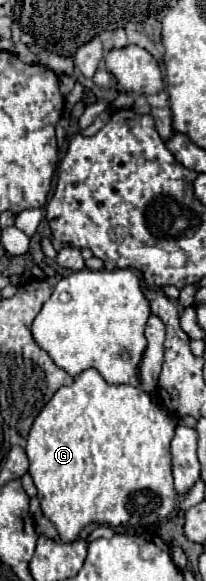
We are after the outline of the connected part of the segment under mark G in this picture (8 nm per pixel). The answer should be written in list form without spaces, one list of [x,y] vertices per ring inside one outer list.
[[[85,369],[73,385],[61,387],[51,397],[33,421],[25,451],[43,515],[55,525],[63,543],[75,541],[89,525],[153,525],[175,509],[169,443],[177,423],[177,417],[159,409],[143,389],[109,385],[95,369]]]

